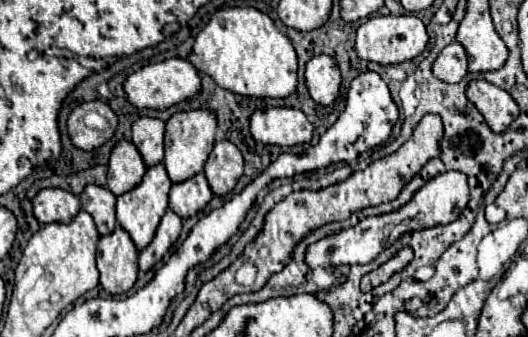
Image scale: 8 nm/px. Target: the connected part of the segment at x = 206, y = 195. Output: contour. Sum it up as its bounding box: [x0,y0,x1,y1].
[170,173,212,219]

